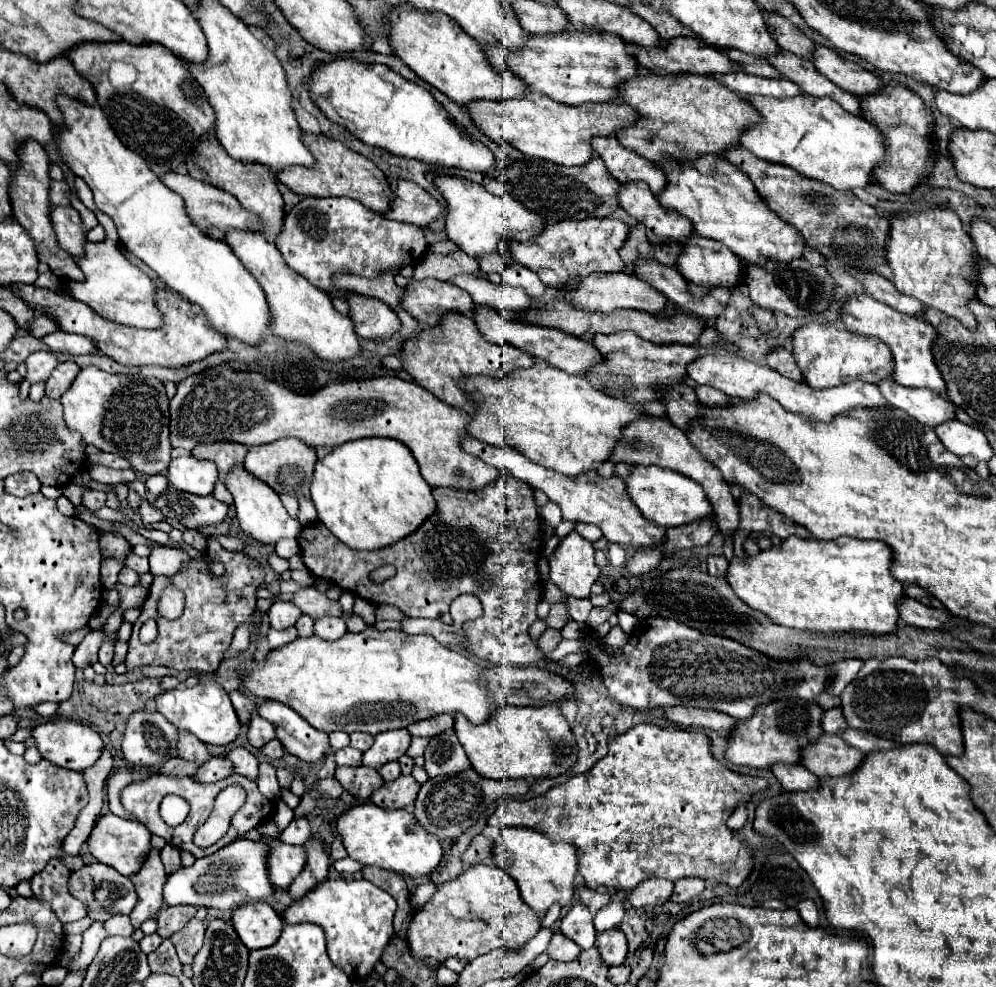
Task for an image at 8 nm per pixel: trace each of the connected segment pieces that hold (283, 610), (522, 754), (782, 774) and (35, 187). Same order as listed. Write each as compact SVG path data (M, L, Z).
M274 602L268 610L268 618L270 618L270 626L274 630L286 630L292 628L296 624L296 620L300 618L300 608L290 606L290 602Z
M500 706L492 722L474 726L462 714L456 714L456 736L464 746L468 760L484 778L554 778L576 762L576 742L572 730L556 706L518 708Z
M772 766L772 772L778 782L790 792L806 792L820 786L820 778L816 778L804 766Z
M28 142L28 146L24 146L24 154L20 154L20 166L14 168L14 178L12 178L12 186L10 186L10 200L12 200L12 208L14 208L14 218L28 230L28 234L32 236L32 240L36 242L36 250L38 250L38 258L40 262L46 260L46 264L50 266L50 272L54 272L60 280L64 280L64 276L68 280L76 280L76 282L84 282L84 274L78 268L76 260L58 246L56 240L56 232L50 220L50 176L48 176L48 154L44 152L44 148L38 142Z

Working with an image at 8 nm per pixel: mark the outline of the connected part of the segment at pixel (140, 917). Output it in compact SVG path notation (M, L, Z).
M152 848L146 864L140 868L138 874L132 874L132 882L136 886L140 902L136 904L136 910L132 910L130 920L134 928L140 928L140 924L148 918L156 918L158 910L162 908L162 886L166 884L166 874L162 864L158 862L160 854Z

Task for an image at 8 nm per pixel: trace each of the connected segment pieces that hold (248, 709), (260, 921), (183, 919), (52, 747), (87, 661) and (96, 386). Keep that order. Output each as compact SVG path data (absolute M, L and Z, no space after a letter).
M230 692L230 700L232 700L232 706L234 706L234 710L236 710L236 716L238 716L240 724L246 724L246 722L250 720L250 714L252 714L254 708L256 708L256 702L250 700L250 698L246 698L246 696L240 694L240 692Z
M248 902L234 910L232 926L248 950L258 950L276 942L284 920L266 902Z
M168 906L162 908L158 914L158 934L168 938L170 934L178 932L182 926L188 924L196 914L196 906Z
M52 720L34 728L32 736L36 738L36 748L42 752L42 758L50 760L56 766L82 772L90 768L102 754L102 738L96 730L74 722L74 720Z
M92 630L86 634L86 638L76 646L76 652L74 652L74 666L78 670L84 670L86 666L92 666L98 662L98 648L100 648L100 630Z
M94 366L84 368L74 378L72 386L60 396L64 422L72 432L82 436L86 446L96 446L102 452L112 452L130 462L130 468L140 474L162 474L168 468L172 444L168 440L168 398L164 384L156 378L142 378L138 374L108 374Z

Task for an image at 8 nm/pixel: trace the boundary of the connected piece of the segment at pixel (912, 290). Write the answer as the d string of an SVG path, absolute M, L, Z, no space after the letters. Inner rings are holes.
M934 208L914 216L896 216L892 220L890 236L888 236L888 264L894 272L894 286L908 296L918 298L928 308L936 308L958 322L962 322L968 330L976 330L976 318L968 308L970 300L976 300L976 276L978 276L978 258L974 250L974 242L960 218L948 208Z

